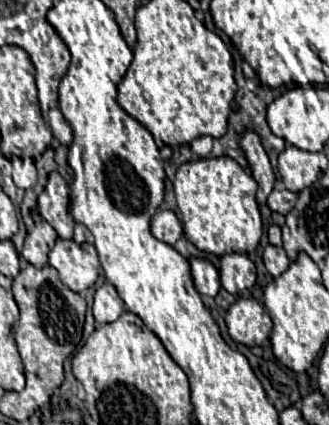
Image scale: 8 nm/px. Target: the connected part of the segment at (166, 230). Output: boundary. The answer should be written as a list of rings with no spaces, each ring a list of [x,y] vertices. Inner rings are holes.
[[[157,211],[151,219],[151,233],[159,241],[175,245],[175,241],[183,237],[183,227],[173,211]]]

